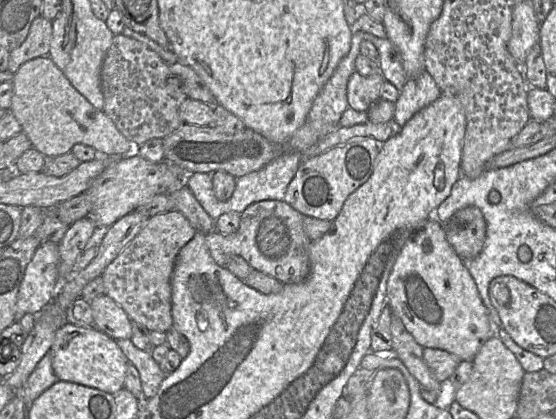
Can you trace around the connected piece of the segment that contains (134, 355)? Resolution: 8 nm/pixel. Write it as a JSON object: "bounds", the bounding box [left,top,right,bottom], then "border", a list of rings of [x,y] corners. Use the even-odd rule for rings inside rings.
{"bounds":[116,339,166,399],"border":[[[117,339],[116,342],[128,362],[139,372],[143,397],[146,399],[153,397],[166,376],[164,370],[153,359],[150,351],[138,349],[131,339]]]}

